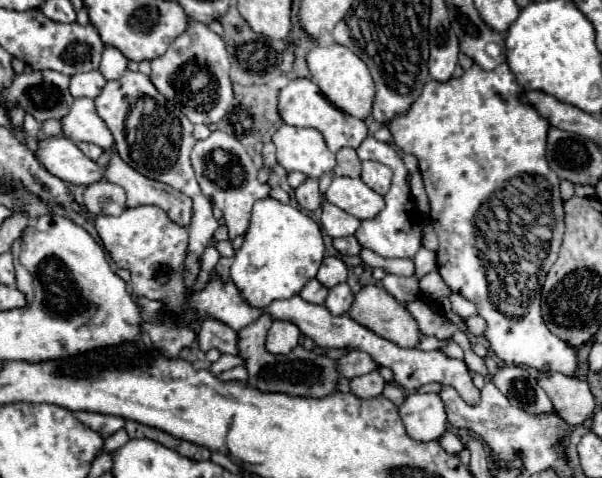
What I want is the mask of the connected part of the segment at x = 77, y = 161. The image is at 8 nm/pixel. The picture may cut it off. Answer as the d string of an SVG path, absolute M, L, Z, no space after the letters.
M59 135L59 137L39 137L37 139L37 149L35 149L35 157L39 159L39 163L55 177L73 183L73 185L91 185L95 181L103 181L103 169L99 169L99 165L95 161L91 161L89 157L85 157L81 153L81 149L67 137Z

